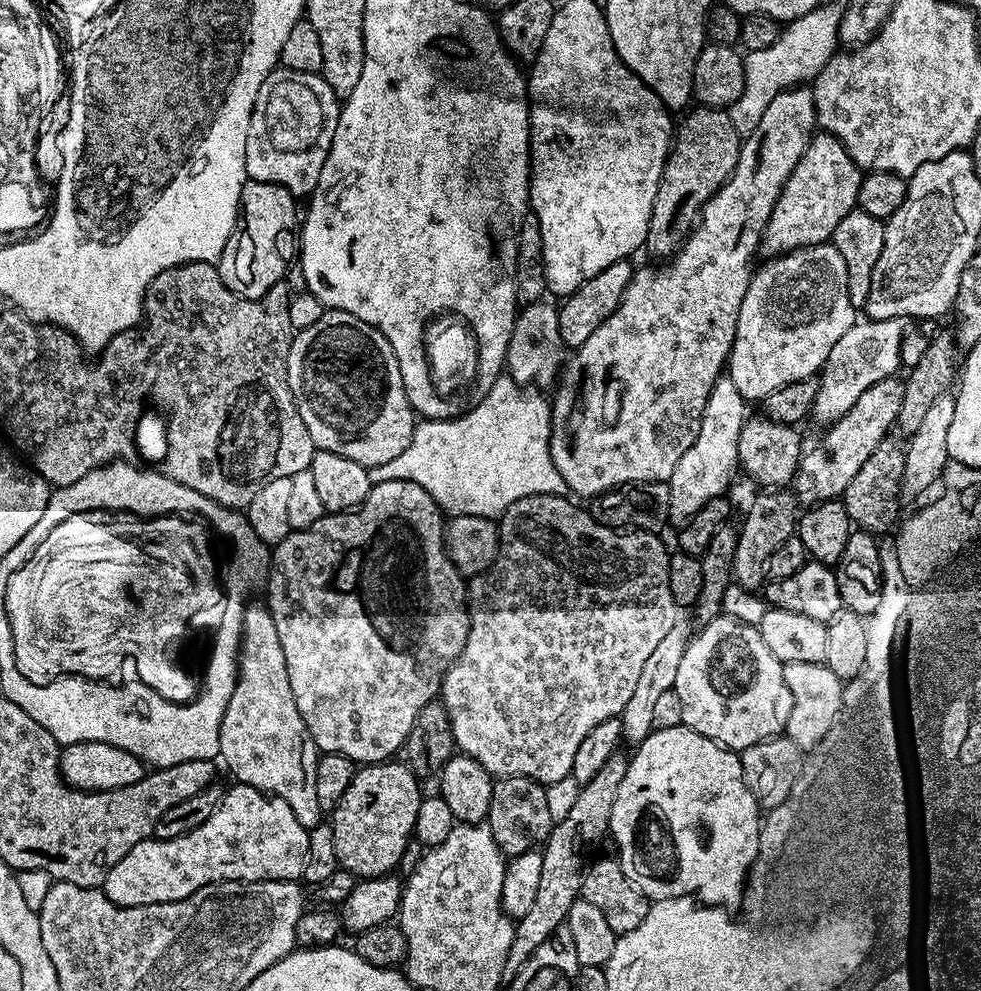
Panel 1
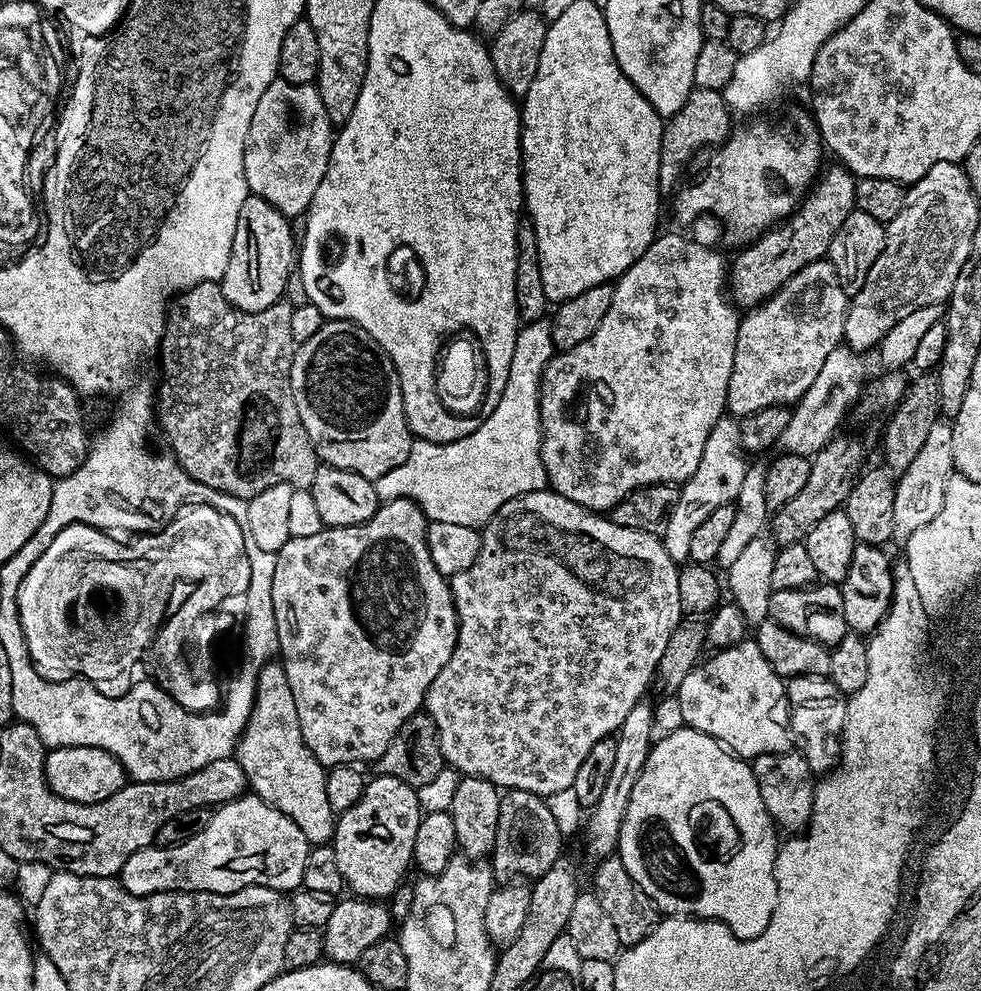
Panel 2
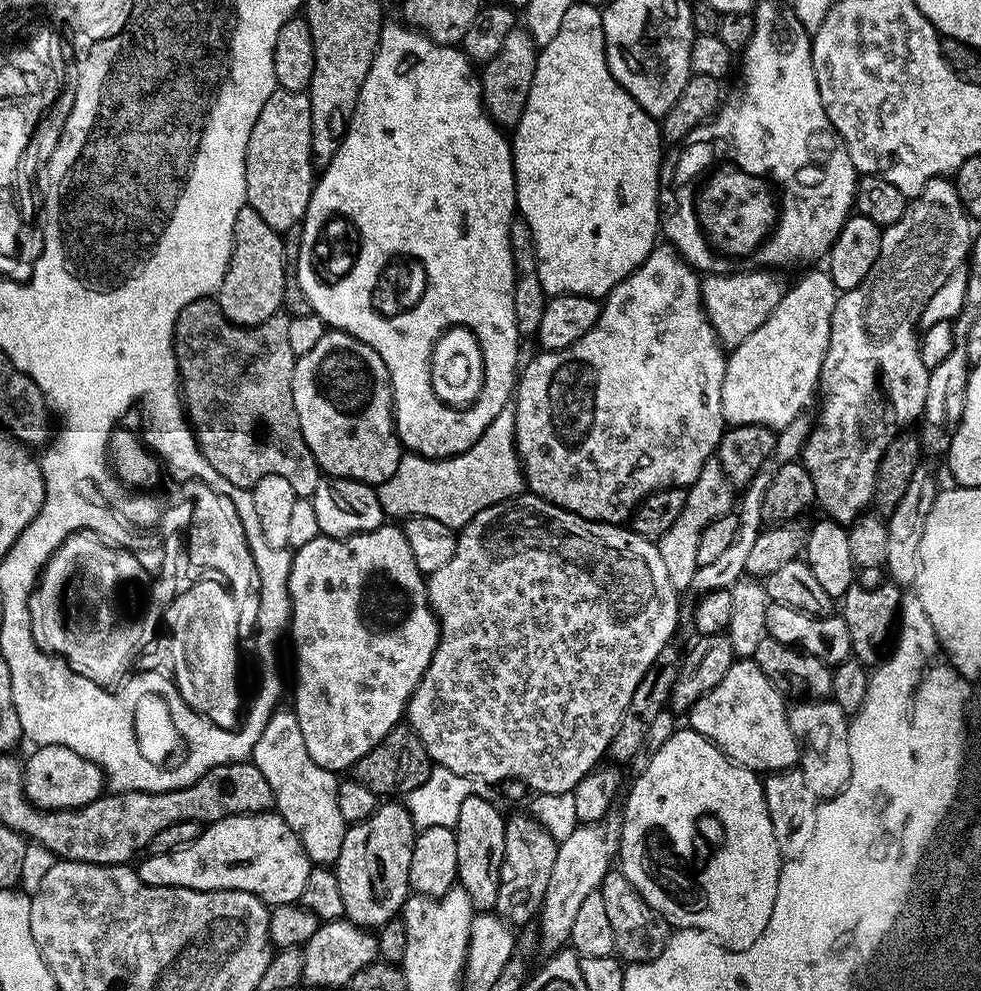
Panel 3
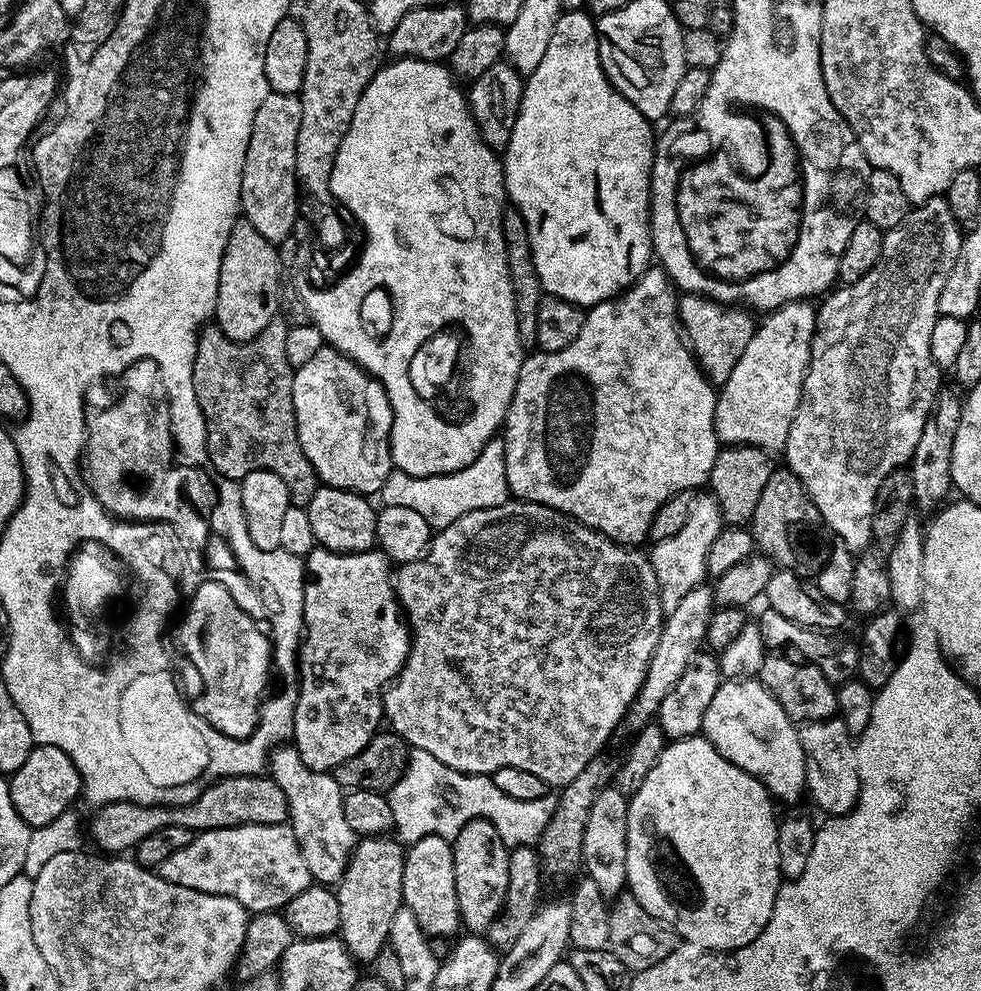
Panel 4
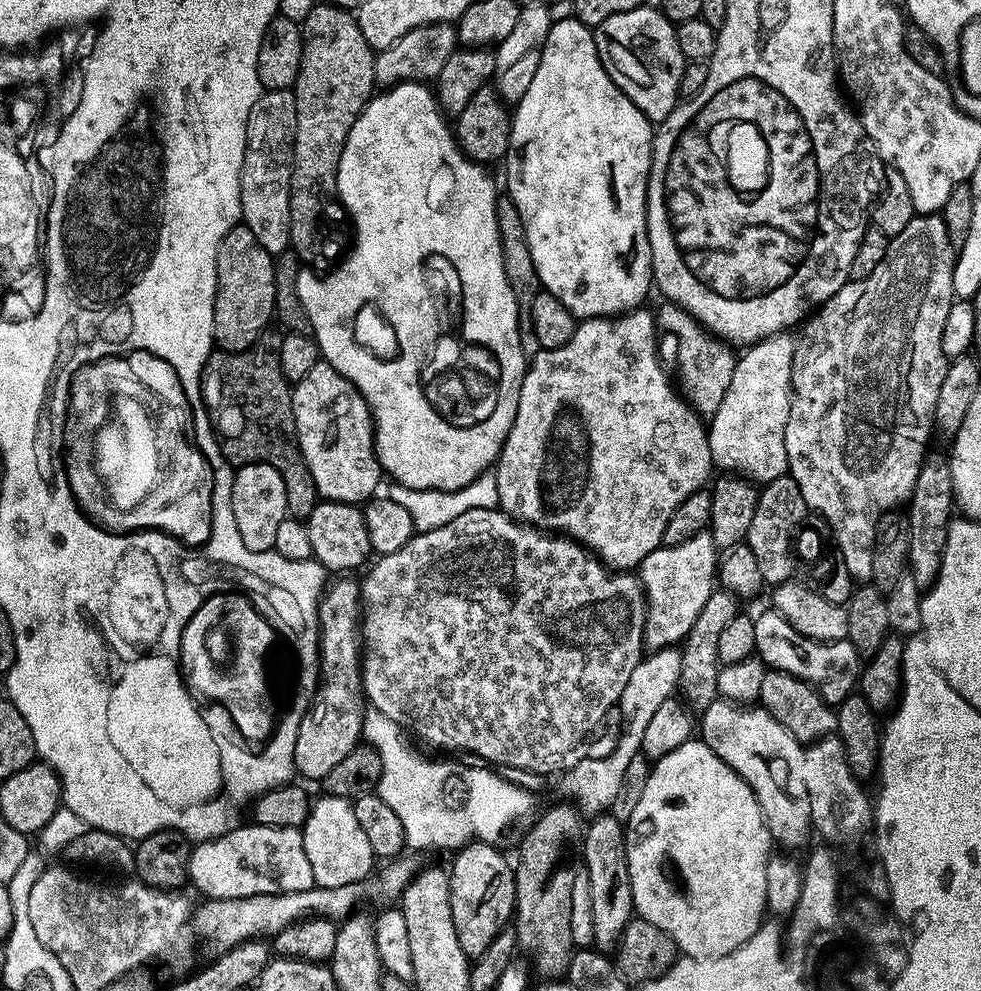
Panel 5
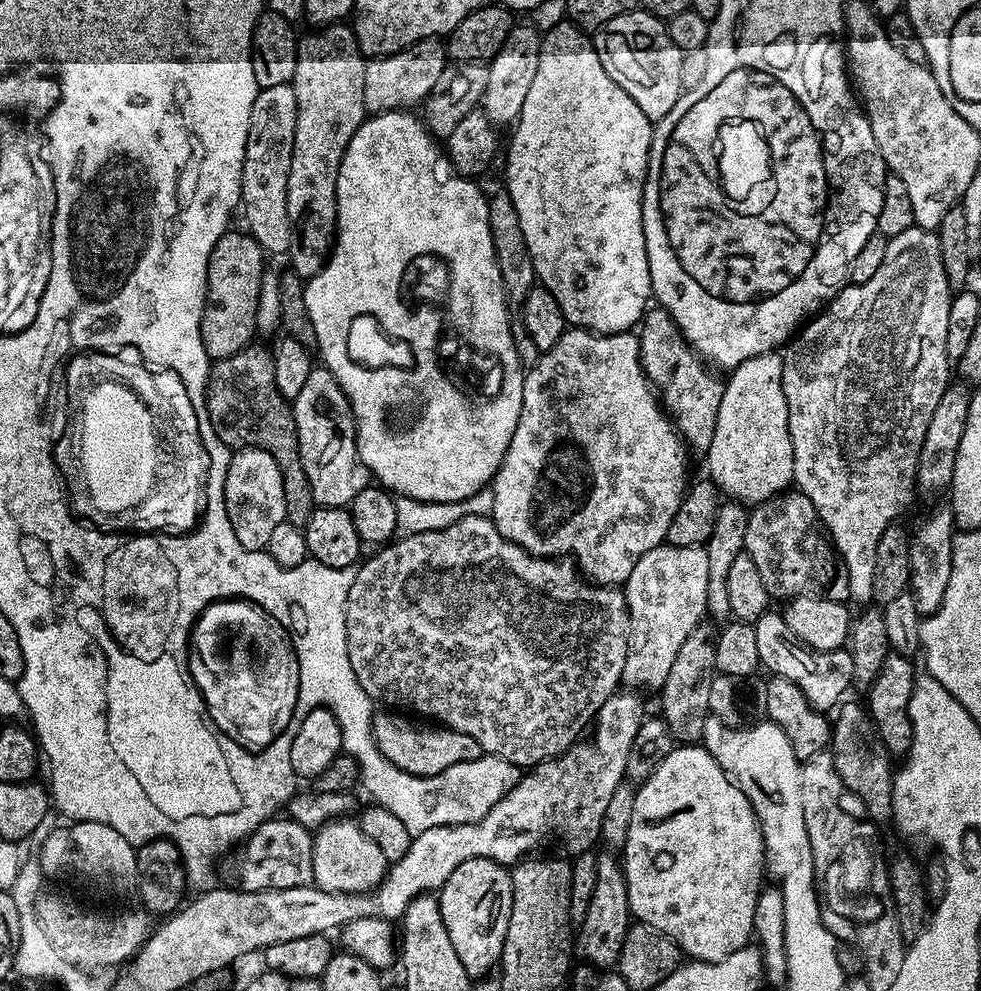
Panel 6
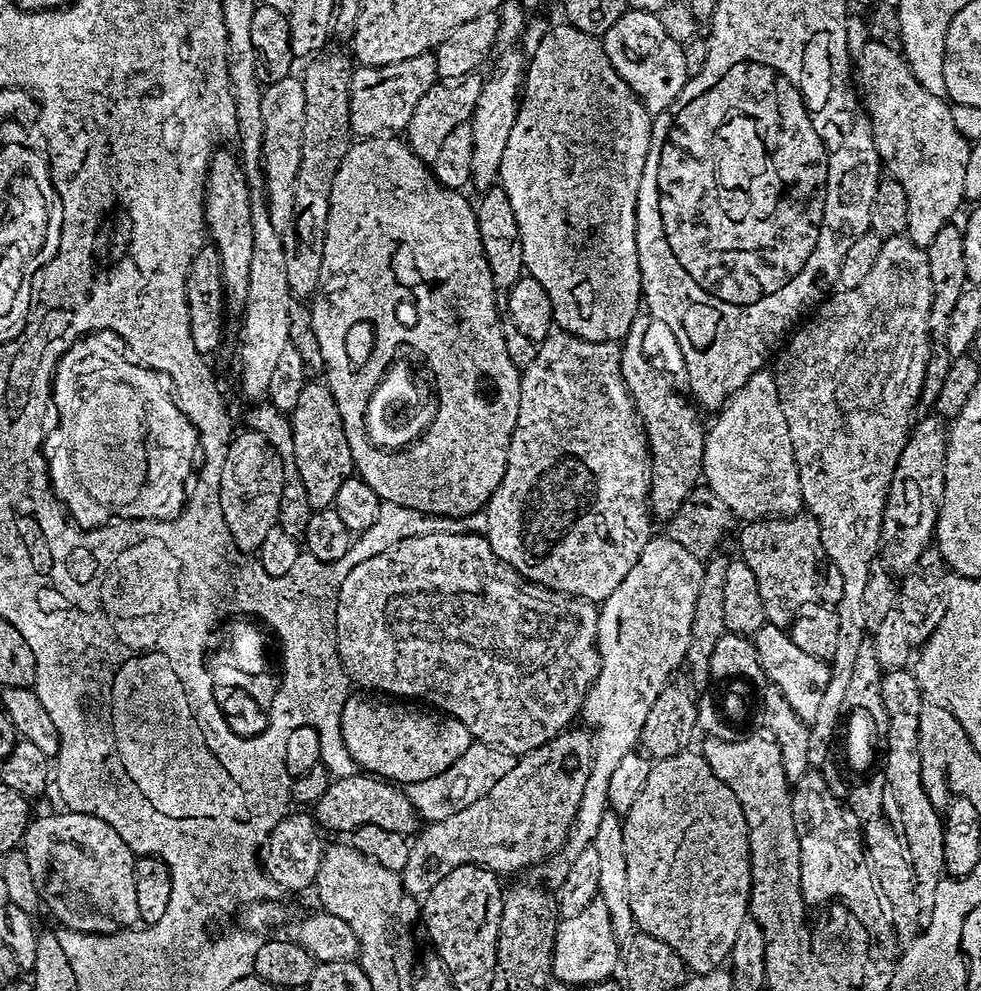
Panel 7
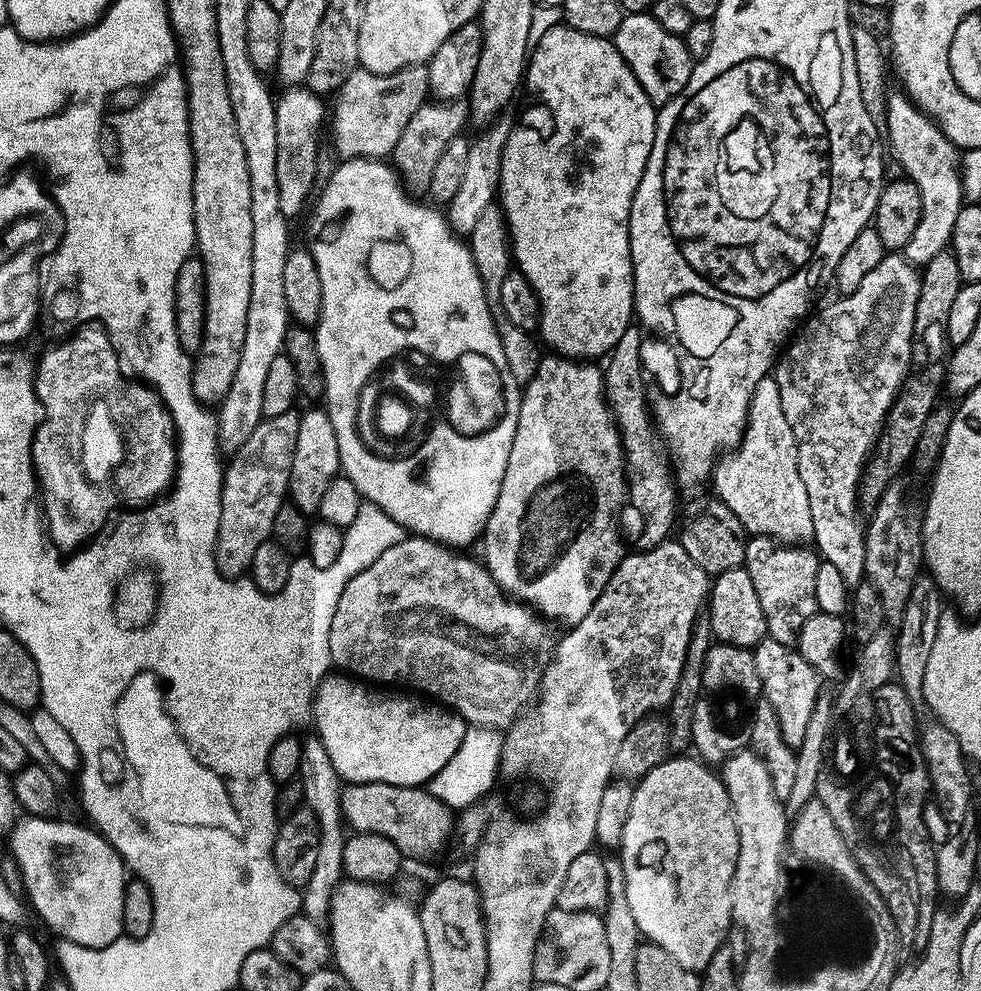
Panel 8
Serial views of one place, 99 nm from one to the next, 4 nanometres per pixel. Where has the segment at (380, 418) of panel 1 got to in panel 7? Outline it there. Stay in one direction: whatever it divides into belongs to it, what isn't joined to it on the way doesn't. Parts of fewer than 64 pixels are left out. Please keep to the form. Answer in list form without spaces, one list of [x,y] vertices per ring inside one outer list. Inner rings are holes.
[[[310,382],[302,390],[298,397],[298,406],[290,414],[292,422],[292,456],[296,459],[296,472],[300,475],[299,487],[304,489],[306,498],[310,498],[310,506],[314,510],[330,508],[335,505],[336,495],[349,476],[353,475],[354,469],[350,458],[350,445],[346,443],[346,430],[342,430],[342,414],[338,414],[338,406],[334,402],[334,394],[328,389],[327,383]]]

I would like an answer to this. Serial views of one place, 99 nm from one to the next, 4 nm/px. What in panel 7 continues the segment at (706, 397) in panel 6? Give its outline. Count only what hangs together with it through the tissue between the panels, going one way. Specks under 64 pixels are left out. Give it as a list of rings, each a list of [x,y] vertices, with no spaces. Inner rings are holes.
[[[638,314],[624,335],[620,349],[620,369],[626,390],[644,425],[644,439],[651,458],[648,507],[657,521],[666,522],[678,514],[682,502],[701,483],[704,474],[704,437],[706,424],[700,421],[701,409],[691,399],[683,400],[672,384],[648,361],[644,339],[648,336],[647,315]]]

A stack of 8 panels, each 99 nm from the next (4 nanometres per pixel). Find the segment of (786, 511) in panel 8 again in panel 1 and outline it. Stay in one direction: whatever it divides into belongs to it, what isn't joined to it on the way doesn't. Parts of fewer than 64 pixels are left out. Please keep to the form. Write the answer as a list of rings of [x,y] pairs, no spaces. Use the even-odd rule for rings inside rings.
[[[831,242],[797,248],[764,263],[768,264],[753,271],[746,298],[742,298],[734,346],[726,365],[726,376],[732,379],[736,387],[735,395],[748,402],[761,402],[790,383],[813,379],[821,371],[834,342],[858,320],[858,310],[850,302],[846,286],[846,262]]]

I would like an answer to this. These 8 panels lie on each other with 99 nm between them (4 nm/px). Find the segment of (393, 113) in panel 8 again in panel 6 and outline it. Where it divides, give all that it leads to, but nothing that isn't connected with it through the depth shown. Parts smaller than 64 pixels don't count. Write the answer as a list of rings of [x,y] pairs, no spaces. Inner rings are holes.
[[[428,38],[419,44],[412,44],[389,56],[377,56],[364,65],[366,86],[364,87],[364,106],[369,113],[395,112],[408,110],[419,105],[434,90],[434,82],[442,70],[450,63],[445,41],[440,38]]]

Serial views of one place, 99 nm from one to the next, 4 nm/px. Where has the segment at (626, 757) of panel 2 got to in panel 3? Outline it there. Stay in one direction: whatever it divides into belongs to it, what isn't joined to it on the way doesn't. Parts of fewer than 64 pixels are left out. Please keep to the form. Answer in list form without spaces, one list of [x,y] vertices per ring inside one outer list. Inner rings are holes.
[[[609,814],[602,820],[596,820],[593,824],[580,824],[574,830],[574,834],[570,834],[570,838],[559,841],[556,845],[556,857],[554,858],[554,871],[550,874],[550,886],[546,886],[546,898],[544,904],[540,907],[538,915],[538,924],[540,922],[540,928],[538,927],[538,944],[541,949],[545,948],[545,953],[551,954],[553,952],[559,952],[571,941],[572,927],[574,926],[574,917],[578,914],[578,910],[582,907],[582,902],[589,894],[594,894],[600,887],[602,878],[613,867],[614,861],[617,859],[620,850],[620,825],[622,823],[621,817],[615,814]]]

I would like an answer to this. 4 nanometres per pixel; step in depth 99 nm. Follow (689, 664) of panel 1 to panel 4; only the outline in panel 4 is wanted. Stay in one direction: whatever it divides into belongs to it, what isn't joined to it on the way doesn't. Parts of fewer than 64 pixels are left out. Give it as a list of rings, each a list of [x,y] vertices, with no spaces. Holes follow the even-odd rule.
[[[725,679],[718,686],[718,694],[706,709],[706,718],[702,735],[722,753],[734,766],[746,770],[746,774],[756,777],[764,783],[768,795],[777,801],[785,800],[792,804],[806,792],[804,782],[804,751],[800,745],[800,734],[797,725],[782,710],[782,706],[760,684],[759,679]]]

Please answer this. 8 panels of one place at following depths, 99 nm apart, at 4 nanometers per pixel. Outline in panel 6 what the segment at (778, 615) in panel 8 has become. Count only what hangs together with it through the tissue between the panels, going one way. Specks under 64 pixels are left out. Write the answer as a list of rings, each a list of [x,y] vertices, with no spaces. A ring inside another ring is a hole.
[[[785,490],[755,505],[749,511],[748,518],[744,551],[750,558],[754,558],[754,566],[758,566],[758,574],[769,597],[773,601],[787,602],[801,595],[807,589],[804,587],[812,572],[811,562],[804,557],[804,539],[808,531],[818,524],[814,502],[810,502],[810,498],[806,498],[802,491]]]

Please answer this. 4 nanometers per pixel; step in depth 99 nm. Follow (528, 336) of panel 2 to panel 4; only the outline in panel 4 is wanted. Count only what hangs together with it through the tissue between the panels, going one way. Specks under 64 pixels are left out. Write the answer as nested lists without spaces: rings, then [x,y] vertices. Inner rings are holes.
[[[493,438],[480,452],[480,457],[473,464],[448,476],[427,476],[418,478],[405,472],[394,470],[380,487],[379,499],[384,502],[395,502],[402,506],[410,506],[410,510],[418,510],[422,518],[439,530],[450,526],[462,514],[470,514],[474,510],[482,510],[490,506],[509,503],[510,493],[506,482],[506,462],[504,461],[504,441]]]

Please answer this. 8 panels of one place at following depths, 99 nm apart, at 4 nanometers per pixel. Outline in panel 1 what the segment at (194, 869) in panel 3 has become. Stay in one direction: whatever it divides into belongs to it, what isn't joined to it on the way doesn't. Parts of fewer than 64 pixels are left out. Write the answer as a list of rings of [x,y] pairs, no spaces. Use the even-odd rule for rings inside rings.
[[[239,782],[233,783],[233,788],[230,787],[225,791],[224,796],[220,799],[220,805],[214,810],[214,814],[210,818],[206,818],[206,822],[202,822],[202,826],[198,826],[198,830],[190,830],[190,834],[182,834],[182,838],[170,838],[169,840],[158,840],[155,838],[149,838],[138,842],[138,846],[134,846],[134,850],[130,850],[130,854],[126,854],[126,858],[119,860],[111,870],[108,871],[108,877],[104,880],[102,890],[110,898],[110,902],[114,902],[118,906],[123,908],[129,908],[130,906],[146,906],[147,904],[161,904],[162,902],[174,902],[175,900],[184,900],[190,894],[194,894],[198,889],[204,888],[207,884],[214,884],[221,880],[243,880],[244,882],[254,882],[255,880],[291,880],[293,882],[299,881],[304,875],[304,863],[308,860],[308,833],[309,829],[302,826],[302,822],[298,822],[298,818],[294,818],[294,810],[290,810],[290,806],[286,806],[286,802],[282,802],[282,798],[277,796],[269,796],[267,792],[259,792],[254,786],[249,784],[242,784]]]

